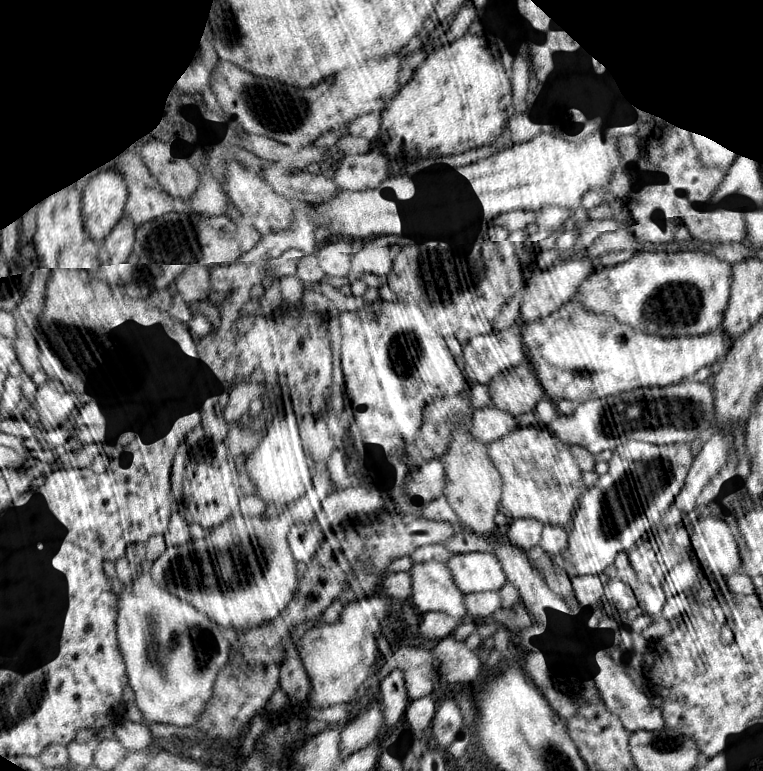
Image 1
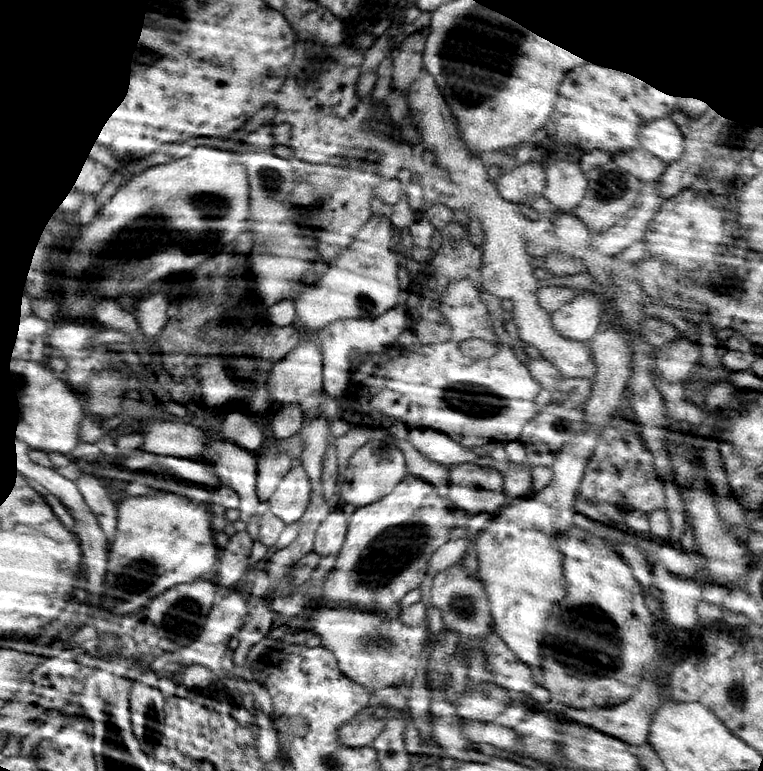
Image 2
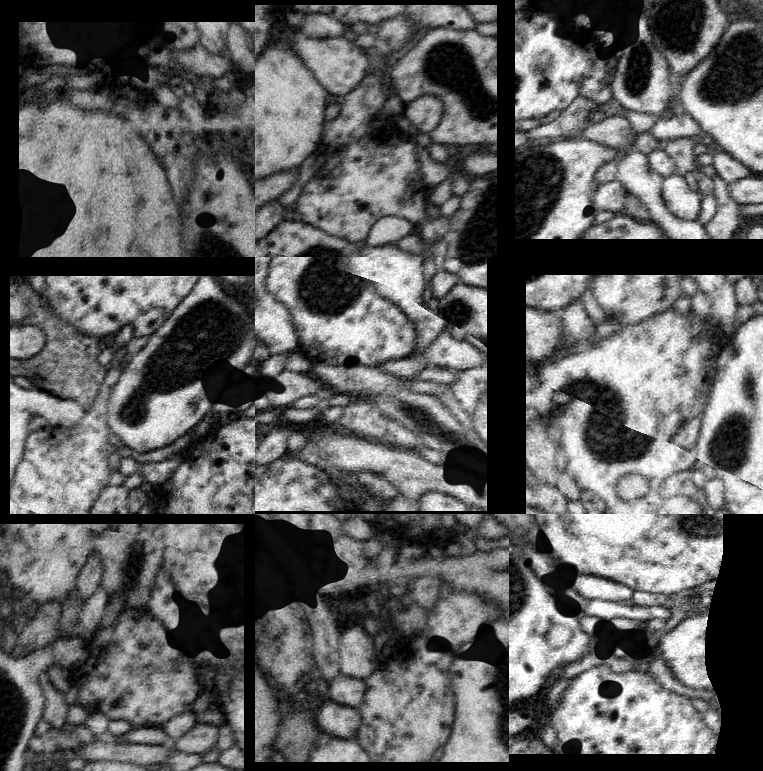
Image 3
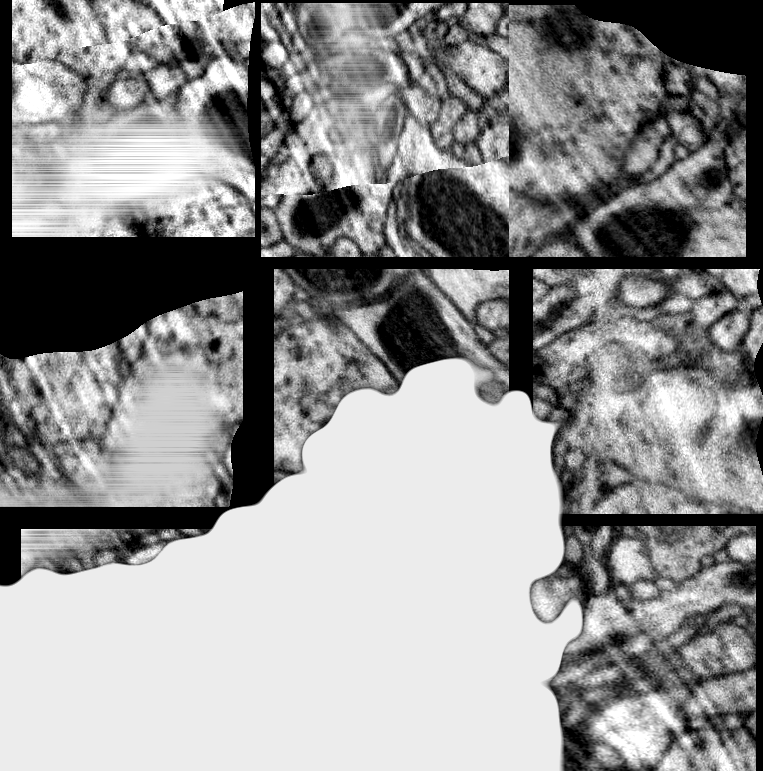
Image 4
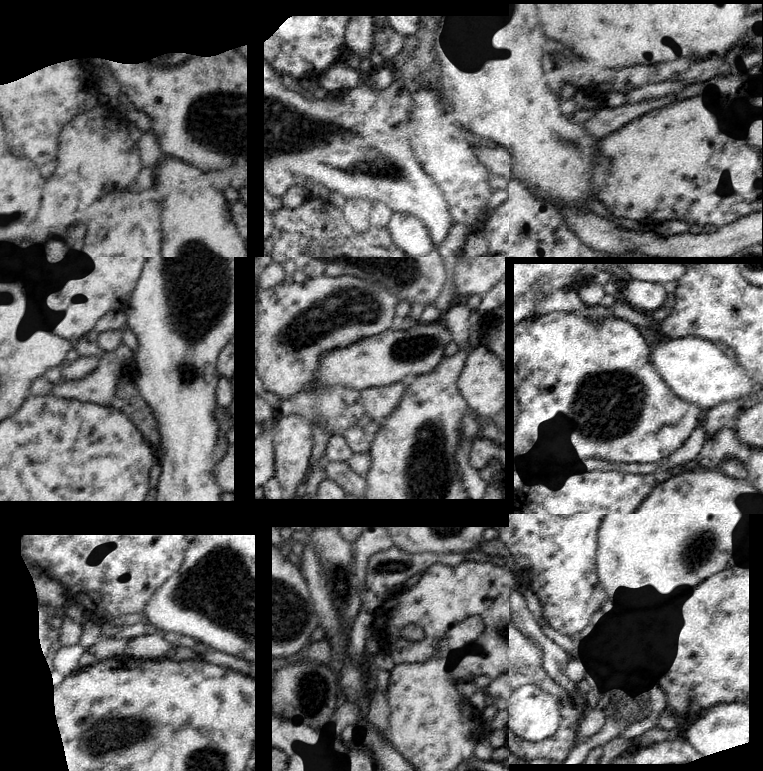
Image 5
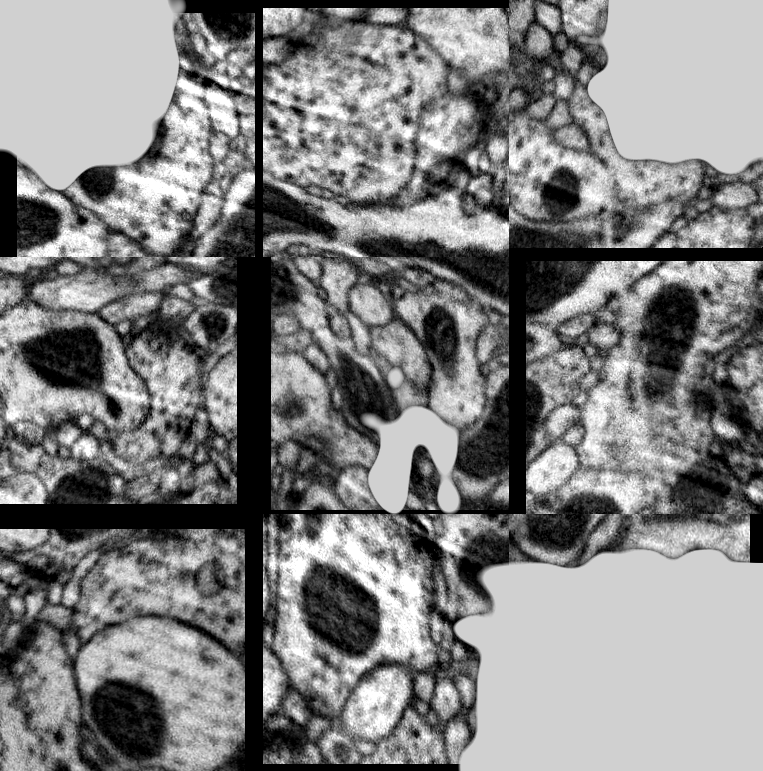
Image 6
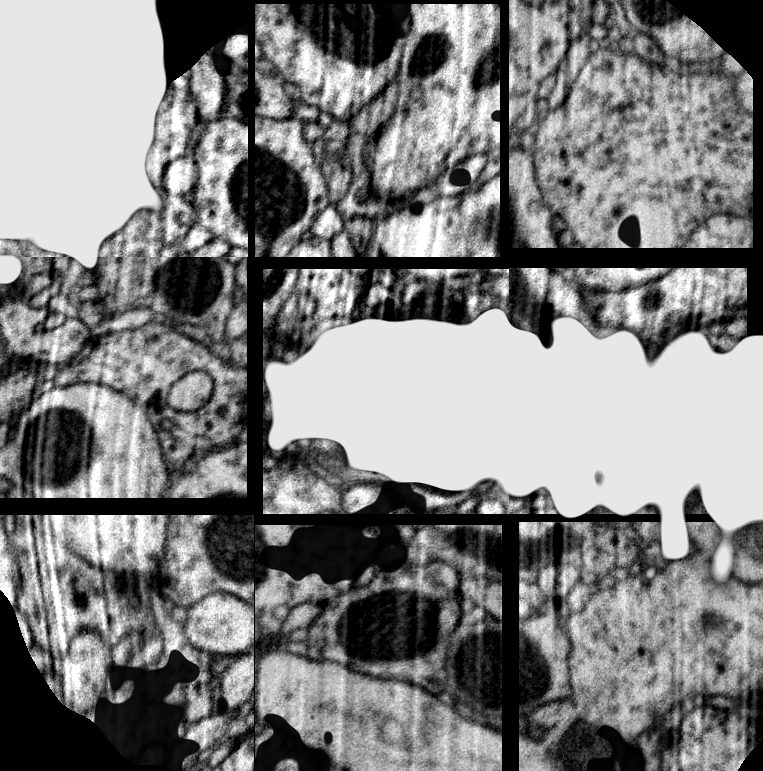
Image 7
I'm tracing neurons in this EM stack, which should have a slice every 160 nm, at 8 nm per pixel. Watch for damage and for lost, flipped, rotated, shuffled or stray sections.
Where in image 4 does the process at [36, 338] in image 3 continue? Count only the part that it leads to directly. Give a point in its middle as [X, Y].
[318, 401]

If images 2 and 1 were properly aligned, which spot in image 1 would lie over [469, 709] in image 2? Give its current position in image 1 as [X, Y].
[711, 432]

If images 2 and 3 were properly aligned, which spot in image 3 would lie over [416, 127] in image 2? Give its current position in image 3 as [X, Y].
[4, 593]

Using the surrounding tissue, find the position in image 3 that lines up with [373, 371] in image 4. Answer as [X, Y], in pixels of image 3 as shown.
[164, 311]

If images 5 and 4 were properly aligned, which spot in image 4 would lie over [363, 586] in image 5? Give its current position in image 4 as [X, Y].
[380, 90]

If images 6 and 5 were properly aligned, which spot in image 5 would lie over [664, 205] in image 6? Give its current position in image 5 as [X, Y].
[124, 139]

